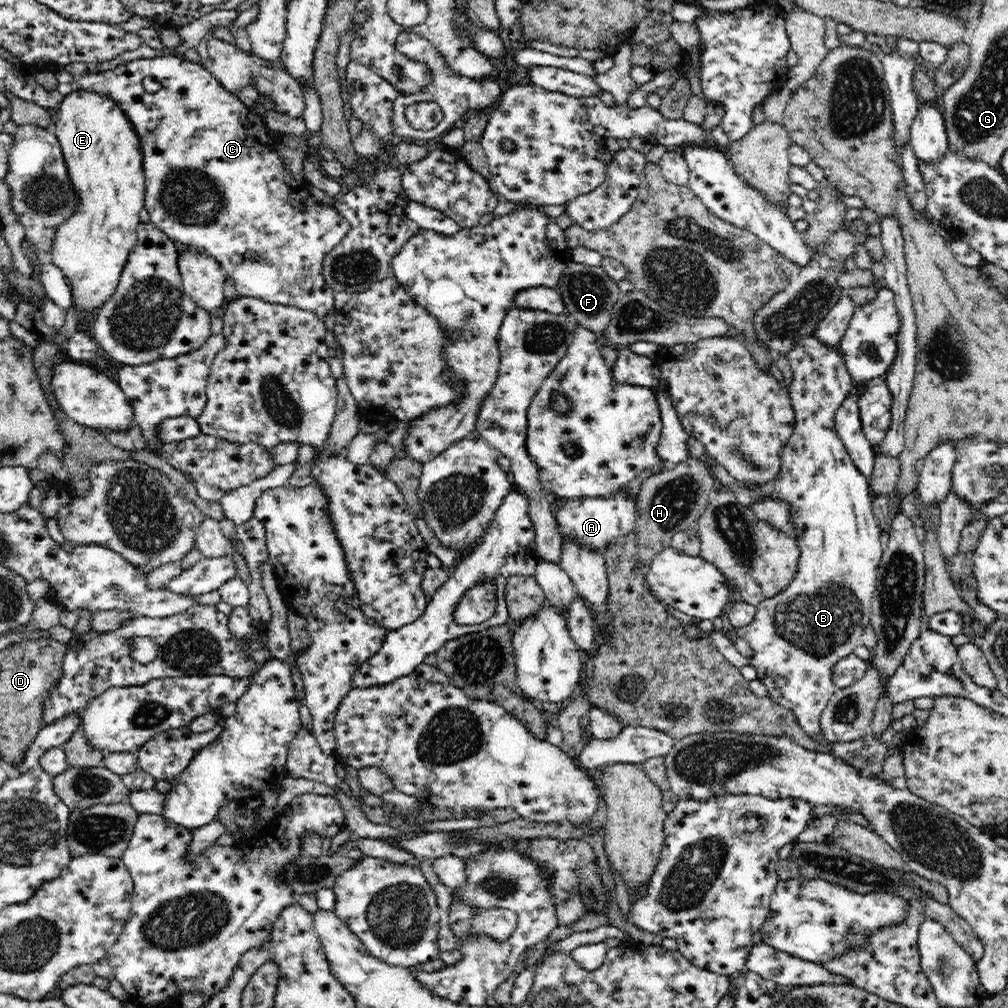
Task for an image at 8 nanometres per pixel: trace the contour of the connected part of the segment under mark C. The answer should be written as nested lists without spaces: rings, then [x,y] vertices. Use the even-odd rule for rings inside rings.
[[[164,55],[154,58],[138,58],[130,60],[117,68],[106,72],[95,72],[86,74],[76,79],[76,87],[94,92],[103,98],[110,98],[115,105],[122,108],[124,114],[133,126],[135,134],[139,137],[142,146],[142,166],[145,176],[145,209],[150,213],[150,222],[156,228],[168,235],[168,238],[176,239],[182,244],[194,246],[202,250],[206,255],[218,261],[227,280],[232,280],[236,292],[242,297],[261,298],[263,301],[278,303],[284,306],[296,306],[302,310],[314,313],[320,319],[325,320],[325,315],[334,309],[333,290],[326,284],[322,274],[325,256],[346,236],[350,230],[350,223],[338,215],[333,206],[319,203],[308,191],[308,183],[305,180],[296,180],[283,165],[282,159],[276,153],[279,141],[274,139],[272,131],[265,123],[264,118],[258,116],[258,112],[252,112],[252,108],[246,108],[236,96],[220,85],[220,82],[206,69],[202,63],[194,63],[187,58],[176,55]],[[146,77],[157,80],[162,88],[154,94],[146,92],[143,87],[143,80]]]

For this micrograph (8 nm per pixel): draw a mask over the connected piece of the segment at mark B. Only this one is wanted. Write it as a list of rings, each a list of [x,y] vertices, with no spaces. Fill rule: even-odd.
[[[804,337],[800,338],[798,342],[792,346],[791,352],[787,355],[789,364],[793,370],[792,384],[790,384],[790,402],[792,409],[794,409],[794,432],[790,438],[787,439],[786,446],[782,448],[782,452],[778,454],[779,456],[779,470],[778,474],[770,480],[770,482],[759,483],[758,486],[752,486],[750,489],[745,487],[740,487],[740,482],[736,481],[735,478],[730,476],[730,473],[720,464],[715,463],[710,466],[713,476],[718,478],[719,482],[727,491],[731,491],[738,497],[738,502],[746,505],[746,508],[751,508],[752,505],[756,504],[758,501],[769,500],[770,497],[778,501],[786,501],[786,504],[790,505],[790,524],[794,525],[795,540],[797,541],[797,546],[800,550],[800,559],[798,562],[798,570],[794,579],[791,580],[790,585],[779,594],[776,594],[773,598],[768,598],[758,602],[756,605],[756,615],[754,621],[747,626],[740,627],[735,629],[737,636],[743,638],[748,642],[748,644],[753,648],[754,654],[751,657],[743,657],[737,650],[734,648],[733,642],[729,637],[725,636],[721,631],[716,631],[715,629],[709,634],[711,642],[714,644],[716,649],[733,665],[737,668],[742,668],[746,665],[752,665],[757,670],[757,678],[767,687],[768,696],[774,700],[774,702],[784,706],[788,710],[792,710],[794,716],[797,718],[797,722],[801,726],[801,729],[809,735],[810,738],[813,738],[816,742],[826,744],[826,737],[822,735],[820,731],[820,716],[822,711],[827,707],[830,698],[836,692],[837,687],[834,685],[833,679],[831,676],[832,668],[834,664],[838,662],[839,659],[848,656],[854,652],[856,646],[861,645],[861,636],[866,629],[866,626],[870,625],[870,616],[871,616],[871,604],[873,602],[873,595],[875,592],[876,582],[877,582],[877,570],[879,568],[883,551],[882,551],[882,542],[880,542],[880,536],[882,534],[880,527],[878,526],[877,518],[874,516],[874,511],[872,507],[871,492],[869,488],[869,480],[865,477],[864,474],[858,470],[857,466],[854,466],[853,459],[850,458],[847,448],[844,446],[844,443],[841,441],[841,438],[838,436],[837,430],[835,429],[835,416],[836,410],[844,402],[846,396],[851,392],[851,387],[854,386],[850,378],[850,371],[846,368],[846,363],[844,363],[843,355],[840,354],[838,345],[826,345],[822,344],[822,341],[818,341],[816,337]]]

